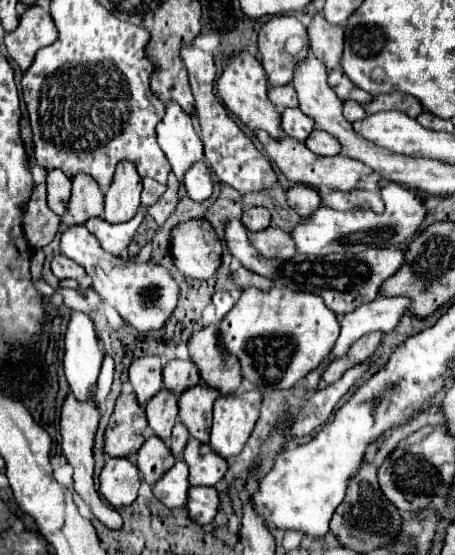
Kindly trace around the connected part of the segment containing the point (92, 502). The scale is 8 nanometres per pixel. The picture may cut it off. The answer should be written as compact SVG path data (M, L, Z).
M68 394L64 408L62 408L62 418L60 418L60 434L62 434L62 450L64 456L68 458L68 464L72 464L74 468L74 490L82 496L82 500L90 506L92 514L110 530L118 530L122 526L122 518L118 512L114 512L114 508L106 502L100 500L96 486L94 486L94 454L92 454L92 446L94 446L94 432L98 428L98 408L92 402L78 402L72 394Z

